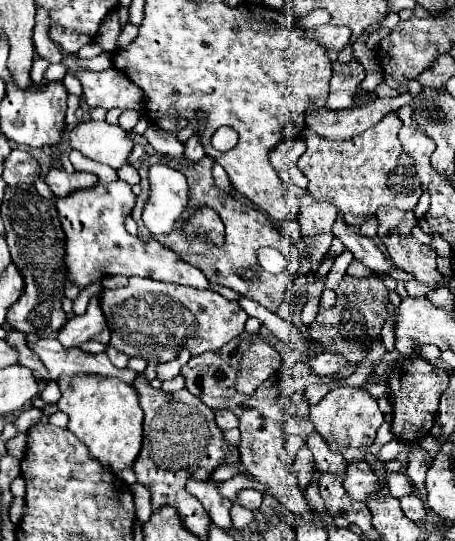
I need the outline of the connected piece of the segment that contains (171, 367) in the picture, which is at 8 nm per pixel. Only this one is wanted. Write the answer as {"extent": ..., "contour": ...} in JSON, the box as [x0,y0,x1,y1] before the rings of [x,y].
{"extent":[156,350,190,382],"contour":[[[182,350],[182,354],[178,354],[178,358],[174,358],[172,362],[164,362],[164,364],[158,364],[156,366],[156,374],[158,378],[164,382],[164,380],[170,380],[174,376],[180,374],[180,368],[190,360],[190,352]]]}

